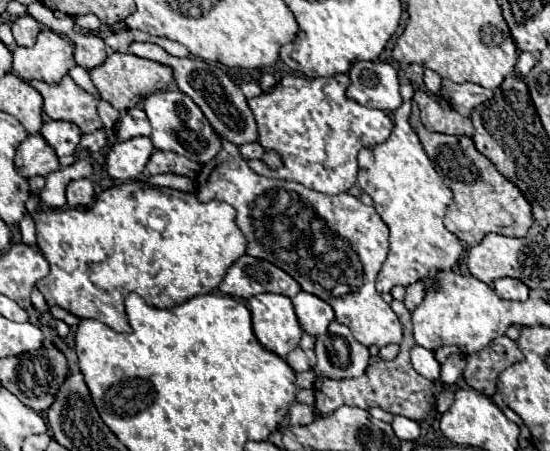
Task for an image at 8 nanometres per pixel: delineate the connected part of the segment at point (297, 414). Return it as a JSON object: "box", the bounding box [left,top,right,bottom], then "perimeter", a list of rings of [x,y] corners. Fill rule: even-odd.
{"box":[290,401,315,425],"perimeter":[[[294,401],[290,407],[290,424],[291,425],[308,425],[313,422],[315,411],[313,406],[299,404]]]}

